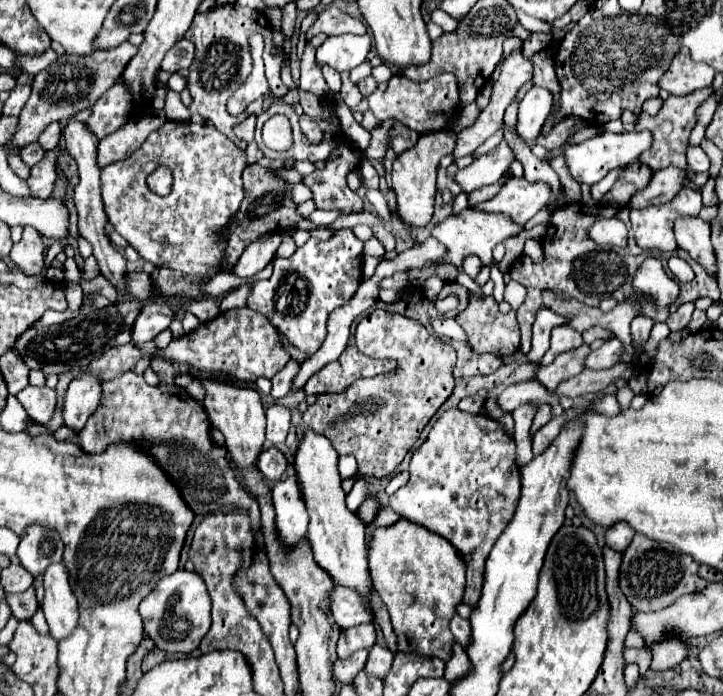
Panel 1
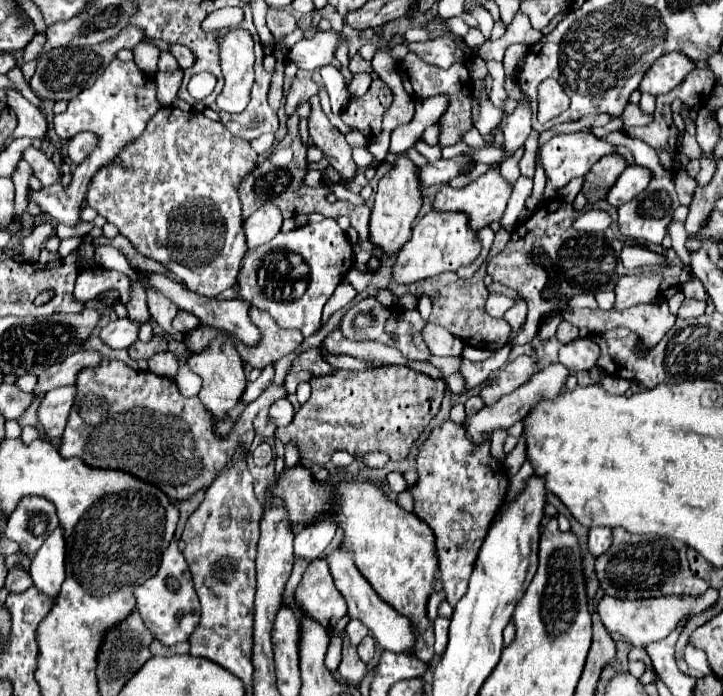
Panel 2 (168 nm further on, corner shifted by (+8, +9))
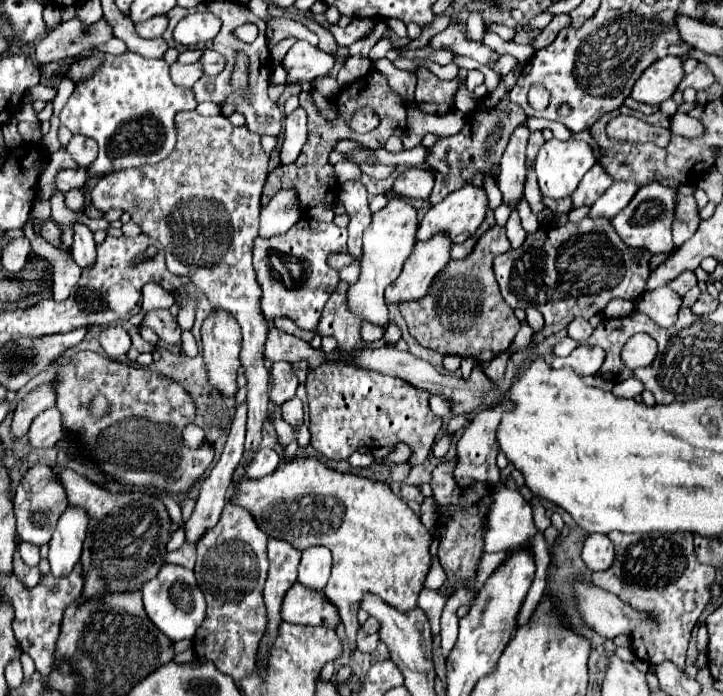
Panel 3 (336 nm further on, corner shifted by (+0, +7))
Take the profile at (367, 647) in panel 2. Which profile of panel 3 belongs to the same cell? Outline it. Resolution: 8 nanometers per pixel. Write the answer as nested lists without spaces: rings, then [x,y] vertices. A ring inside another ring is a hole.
[[[358,633],[358,639],[356,639],[356,645],[358,645],[358,649],[362,651],[362,653],[372,653],[374,649],[376,649],[376,645],[378,645],[378,633],[374,633],[374,635],[366,635],[366,633]]]

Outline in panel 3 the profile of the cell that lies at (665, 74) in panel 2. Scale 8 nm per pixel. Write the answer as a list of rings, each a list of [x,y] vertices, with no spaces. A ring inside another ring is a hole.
[[[678,57],[658,59],[634,83],[630,97],[640,103],[658,105],[672,97],[682,77],[684,71],[682,71],[682,61]]]

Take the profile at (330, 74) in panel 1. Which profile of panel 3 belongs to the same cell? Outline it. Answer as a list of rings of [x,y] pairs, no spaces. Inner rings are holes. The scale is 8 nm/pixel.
[[[350,55],[350,57],[344,61],[342,69],[338,71],[338,77],[336,77],[336,79],[338,79],[340,87],[344,87],[344,85],[350,83],[352,79],[358,79],[360,75],[368,73],[370,67],[372,67],[372,61],[370,61],[368,57],[364,57],[364,55]]]

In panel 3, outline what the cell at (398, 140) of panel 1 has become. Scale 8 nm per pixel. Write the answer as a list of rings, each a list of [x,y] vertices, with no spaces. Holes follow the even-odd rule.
[[[490,176],[484,178],[484,186],[487,190],[489,208],[494,211],[502,204],[502,193],[499,190],[498,184]]]

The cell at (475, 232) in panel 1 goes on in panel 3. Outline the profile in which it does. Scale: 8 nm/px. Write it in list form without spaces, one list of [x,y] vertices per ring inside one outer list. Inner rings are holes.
[[[436,235],[428,243],[416,243],[412,255],[406,259],[400,277],[388,285],[386,303],[402,303],[422,299],[432,283],[432,277],[450,261],[448,235]]]

